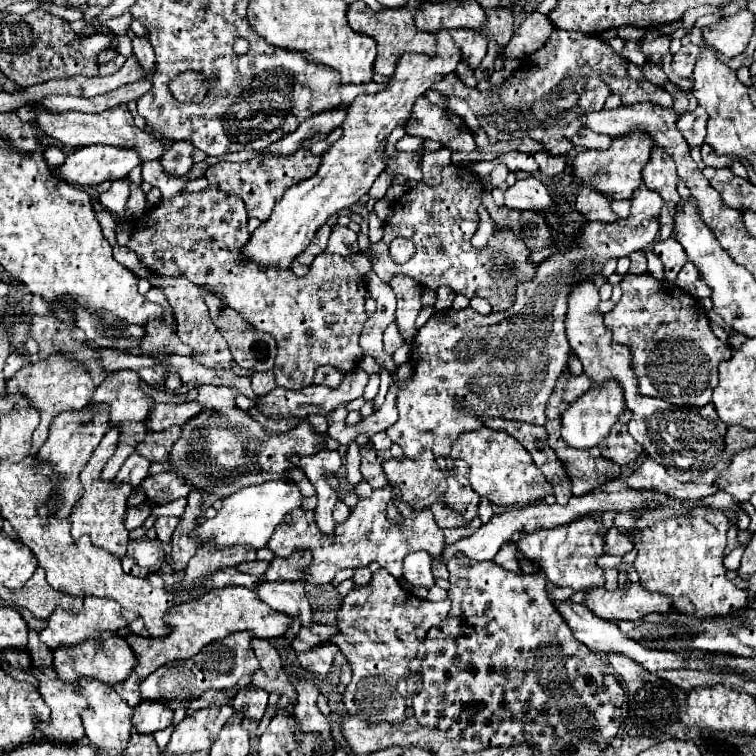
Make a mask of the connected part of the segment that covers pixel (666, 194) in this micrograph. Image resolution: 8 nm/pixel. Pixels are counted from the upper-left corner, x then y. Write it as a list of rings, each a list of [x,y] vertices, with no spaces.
[[[655,147],[651,151],[651,159],[643,169],[643,183],[647,189],[657,191],[663,201],[677,203],[681,197],[677,193],[677,173],[675,173],[675,161],[665,153],[663,147]]]

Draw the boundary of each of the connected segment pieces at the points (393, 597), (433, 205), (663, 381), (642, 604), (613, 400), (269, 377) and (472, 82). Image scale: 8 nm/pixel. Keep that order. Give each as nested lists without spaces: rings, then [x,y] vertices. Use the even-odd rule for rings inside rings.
[[[385,569],[373,575],[373,581],[361,587],[353,587],[341,601],[337,613],[339,633],[333,635],[333,643],[341,649],[353,669],[351,683],[343,693],[343,703],[349,715],[357,715],[367,723],[387,721],[403,723],[405,697],[397,693],[399,679],[409,671],[409,661],[415,659],[417,647],[423,643],[427,631],[447,617],[451,601],[427,601],[419,599],[399,585],[399,581],[385,573]]]
[[[453,165],[443,169],[443,179],[437,187],[417,185],[409,189],[393,205],[393,213],[385,221],[385,233],[381,241],[371,243],[369,251],[365,253],[373,265],[373,271],[385,283],[389,283],[389,279],[397,273],[407,273],[409,277],[417,277],[423,287],[437,289],[447,285],[457,295],[487,299],[493,311],[509,309],[515,301],[517,281],[531,281],[537,273],[537,263],[529,259],[531,251],[523,243],[521,235],[515,235],[511,229],[495,233],[489,239],[489,245],[483,249],[475,249],[471,245],[471,237],[479,227],[477,207],[481,205],[481,197],[481,179],[467,167]],[[397,237],[409,237],[415,245],[415,255],[403,265],[397,265],[389,257],[389,245]]]
[[[649,273],[625,275],[625,279],[621,281],[621,289],[623,297],[617,307],[605,315],[605,325],[613,331],[613,339],[617,343],[623,343],[631,349],[631,367],[639,381],[637,393],[685,407],[703,407],[711,403],[713,389],[717,387],[717,365],[729,359],[733,355],[733,349],[713,335],[709,317],[699,301],[677,285],[669,281],[657,281]]]
[[[629,583],[627,587],[617,587],[615,591],[605,587],[591,589],[585,605],[589,605],[597,617],[611,621],[635,621],[637,617],[645,617],[649,613],[673,611],[673,599],[669,595],[645,591],[641,583]]]
[[[603,381],[599,385],[593,385],[587,393],[577,397],[575,401],[569,403],[569,409],[563,411],[561,415],[561,435],[569,447],[575,449],[591,449],[609,433],[609,429],[619,421],[619,415],[625,409],[625,399],[623,399],[623,389],[617,381]]]
[[[265,371],[265,373],[253,373],[251,377],[251,383],[253,383],[253,391],[257,395],[267,395],[271,393],[277,385],[275,385],[275,373],[273,371]]]
[[[461,63],[459,67],[457,67],[457,75],[459,75],[459,79],[467,85],[467,87],[477,87],[477,79],[475,79],[475,73],[473,73],[473,69],[469,67],[469,65],[465,65],[465,63]]]

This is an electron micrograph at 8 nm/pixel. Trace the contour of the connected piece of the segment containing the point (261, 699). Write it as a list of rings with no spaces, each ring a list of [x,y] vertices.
[[[249,687],[247,691],[239,691],[233,699],[233,705],[235,709],[239,709],[239,705],[245,705],[245,727],[249,731],[255,731],[267,707],[267,691],[259,691],[253,687]]]

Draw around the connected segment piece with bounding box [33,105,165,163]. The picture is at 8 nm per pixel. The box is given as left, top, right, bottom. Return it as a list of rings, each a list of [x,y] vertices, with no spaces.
[[[125,105],[107,109],[99,115],[87,115],[87,113],[77,113],[77,111],[67,111],[67,113],[45,113],[45,109],[33,109],[37,113],[37,125],[53,139],[61,141],[67,147],[85,147],[85,145],[115,145],[115,147],[133,147],[139,151],[143,163],[145,161],[155,161],[161,159],[161,153],[165,151],[161,141],[143,129],[137,129],[133,123],[131,113],[127,111]]]

